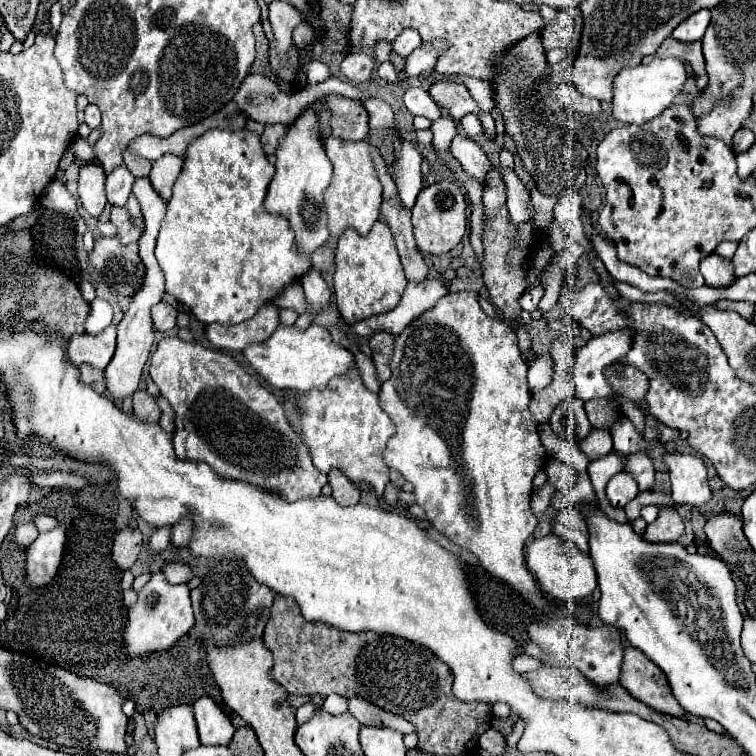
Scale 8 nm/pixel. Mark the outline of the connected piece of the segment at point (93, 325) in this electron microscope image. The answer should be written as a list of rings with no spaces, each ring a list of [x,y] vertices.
[[[95,299],[91,303],[91,311],[89,317],[85,321],[85,333],[89,335],[99,335],[101,331],[105,331],[109,325],[113,323],[113,309],[107,301]]]

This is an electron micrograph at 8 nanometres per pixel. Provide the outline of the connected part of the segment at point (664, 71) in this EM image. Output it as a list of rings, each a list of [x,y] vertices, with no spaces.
[[[653,59],[649,65],[623,69],[613,81],[613,117],[621,123],[645,123],[665,111],[687,81],[679,59]]]

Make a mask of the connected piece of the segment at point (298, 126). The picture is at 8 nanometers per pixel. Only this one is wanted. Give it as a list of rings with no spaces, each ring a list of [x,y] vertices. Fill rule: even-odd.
[[[319,103],[307,107],[299,119],[289,127],[289,133],[281,141],[277,149],[277,163],[275,163],[275,177],[269,185],[265,197],[265,211],[273,215],[281,215],[289,221],[291,229],[295,231],[295,245],[297,251],[305,257],[311,257],[319,247],[325,245],[329,239],[327,229],[327,213],[325,213],[325,189],[331,183],[331,161],[325,155],[321,137],[317,137],[317,113],[321,111]]]

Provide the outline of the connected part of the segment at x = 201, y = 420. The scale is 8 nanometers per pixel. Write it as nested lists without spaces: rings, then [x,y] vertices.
[[[167,337],[153,351],[149,375],[175,411],[173,447],[179,459],[201,459],[213,465],[221,477],[279,491],[289,501],[321,493],[327,475],[315,471],[309,451],[289,425],[281,403],[231,355]]]

